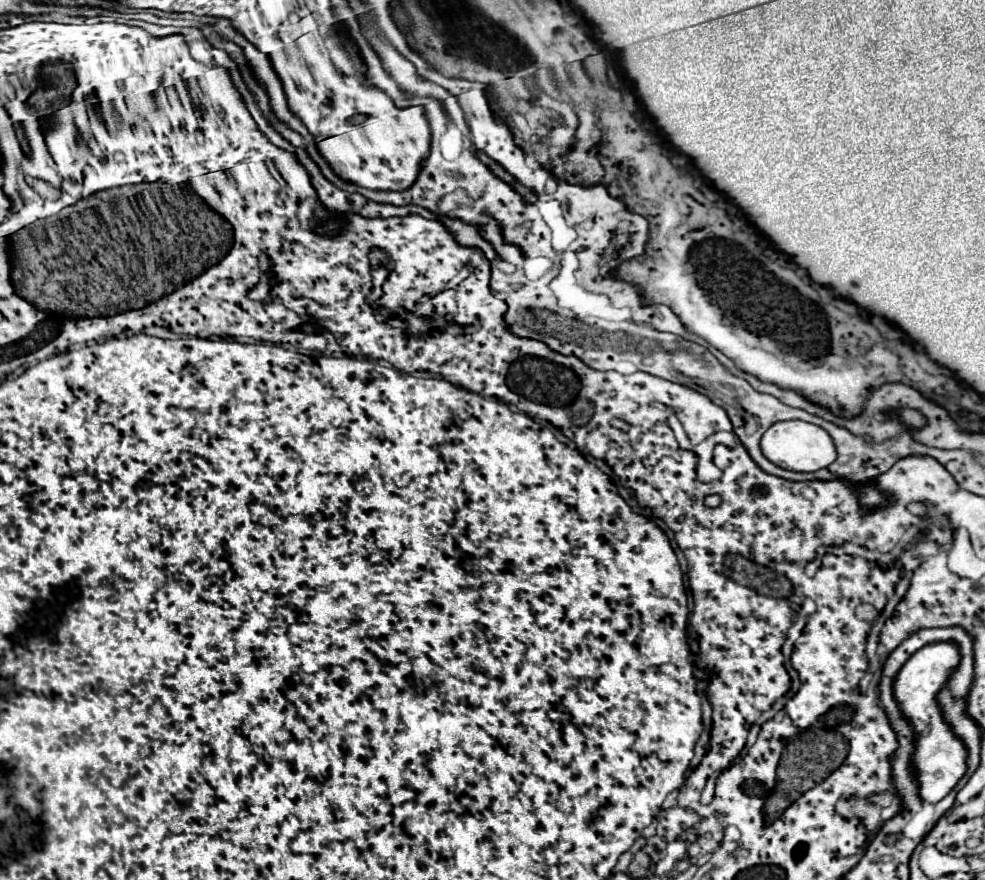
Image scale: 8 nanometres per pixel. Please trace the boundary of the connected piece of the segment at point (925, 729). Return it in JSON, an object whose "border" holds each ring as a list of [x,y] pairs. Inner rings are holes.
{"border":[[[931,643],[911,655],[893,685],[901,711],[915,727],[917,743],[913,763],[921,783],[921,797],[929,803],[941,801],[967,771],[967,745],[959,739],[959,735],[955,735],[955,731],[951,731],[951,725],[943,719],[943,711],[939,711],[937,701],[943,683],[947,683],[947,675],[955,671],[955,663],[959,663],[959,647],[955,647],[955,643]]]}

